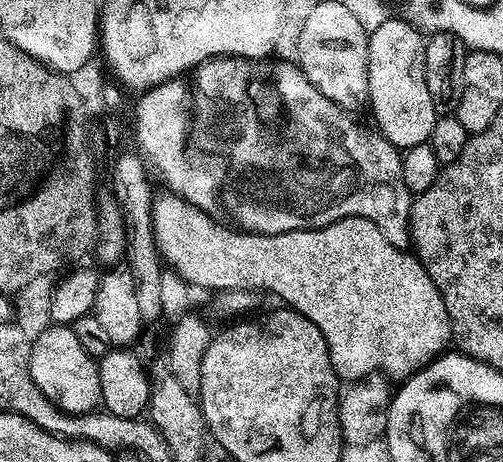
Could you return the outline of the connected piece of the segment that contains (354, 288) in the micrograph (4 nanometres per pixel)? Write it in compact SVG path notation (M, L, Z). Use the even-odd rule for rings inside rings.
M158 197L153 203L154 239L168 269L183 276L183 280L196 289L198 286L201 290L216 292L266 290L282 298L288 309L307 316L307 320L323 332L338 379L356 380L364 374L380 372L390 379L404 380L438 357L448 347L445 345L450 345L447 308L431 276L427 276L419 259L409 250L395 248L371 220L344 218L323 228L282 234L232 234L216 226L196 205L184 206L181 200L169 198Z

